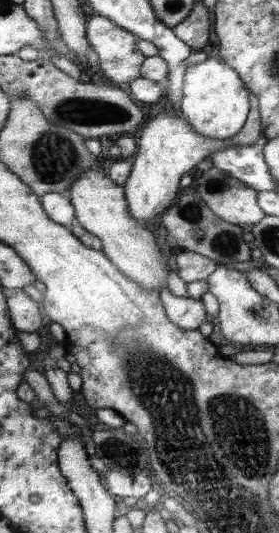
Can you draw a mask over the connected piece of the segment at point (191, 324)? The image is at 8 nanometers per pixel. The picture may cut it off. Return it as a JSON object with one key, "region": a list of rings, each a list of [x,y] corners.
{"region":[[[164,289],[160,299],[166,305],[166,313],[170,315],[170,321],[174,325],[178,325],[180,329],[198,331],[198,327],[210,319],[202,301],[176,297],[170,293],[170,289]]]}

